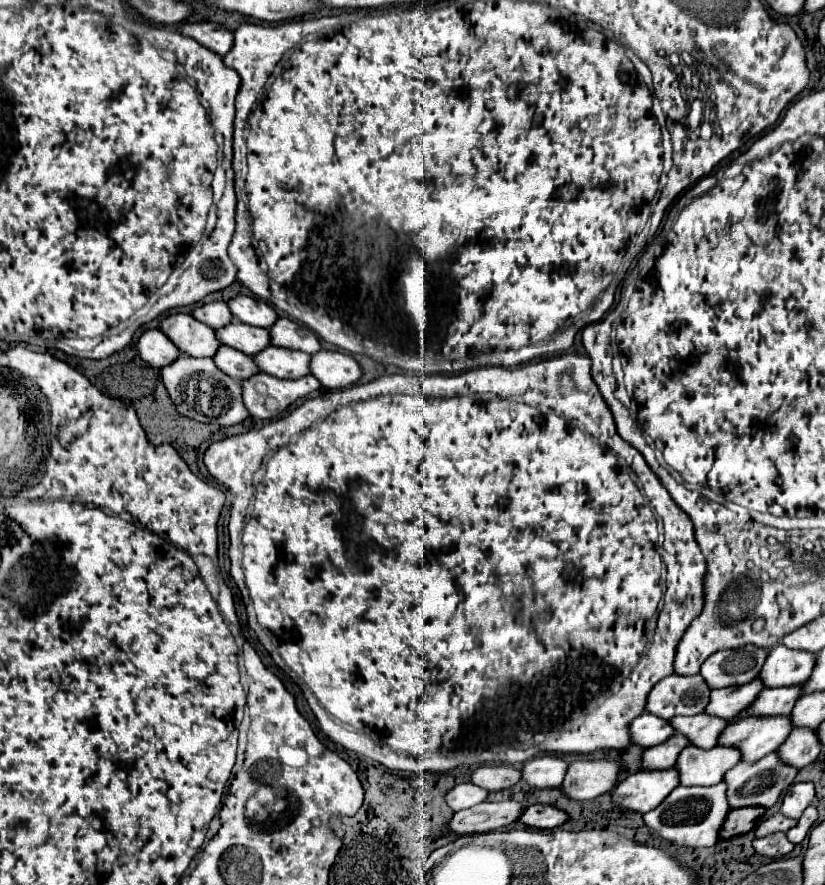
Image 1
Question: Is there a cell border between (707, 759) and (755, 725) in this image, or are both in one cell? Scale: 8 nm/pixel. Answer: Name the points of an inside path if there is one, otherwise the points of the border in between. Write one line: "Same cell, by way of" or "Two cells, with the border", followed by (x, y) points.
Two cells, with the border (718, 745), (734, 746), (736, 749), (739, 749), (740, 753), (742, 754), (742, 761)

